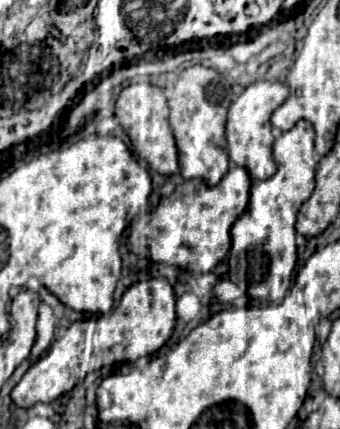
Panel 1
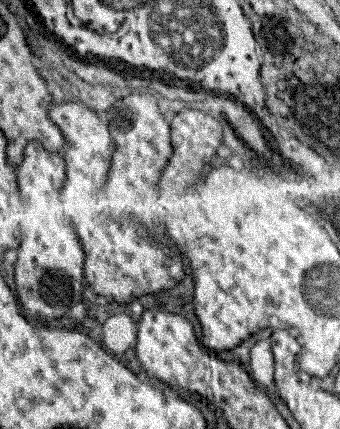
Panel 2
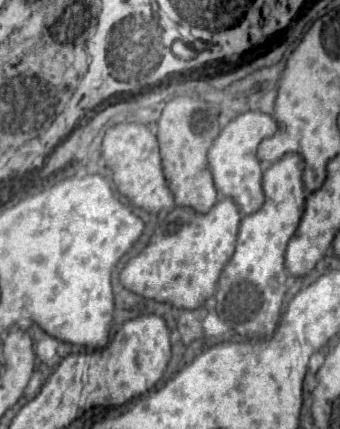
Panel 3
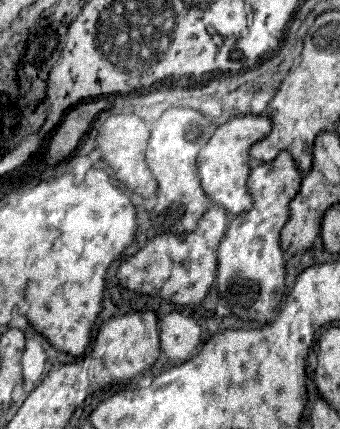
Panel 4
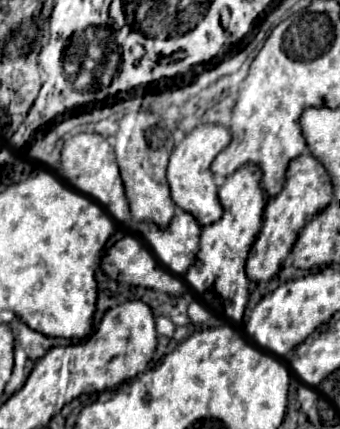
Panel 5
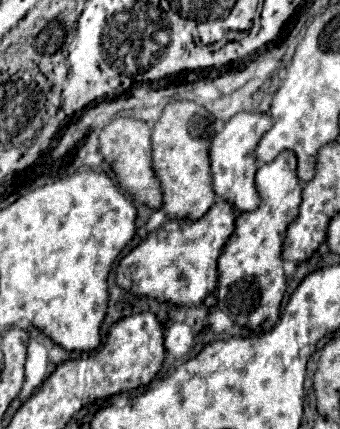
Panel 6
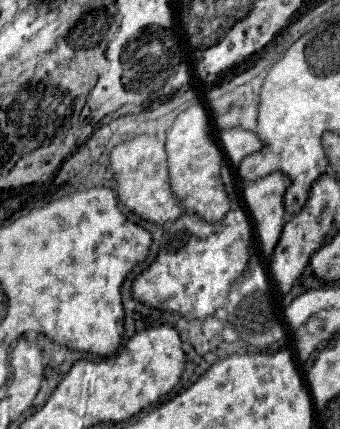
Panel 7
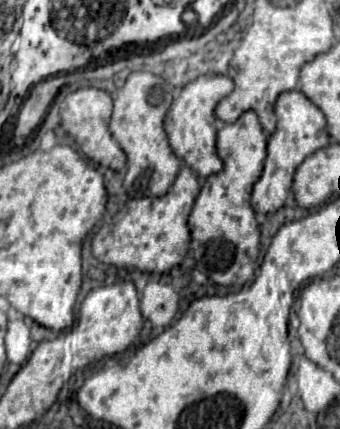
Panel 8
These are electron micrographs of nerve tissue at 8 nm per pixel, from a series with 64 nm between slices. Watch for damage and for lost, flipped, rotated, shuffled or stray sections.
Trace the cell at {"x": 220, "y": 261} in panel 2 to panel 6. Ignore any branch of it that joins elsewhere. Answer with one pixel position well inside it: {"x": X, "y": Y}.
{"x": 50, "y": 253}

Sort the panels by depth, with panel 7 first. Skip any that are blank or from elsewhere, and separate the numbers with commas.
7, 3, 5, 1, 6, 2, 8, 4

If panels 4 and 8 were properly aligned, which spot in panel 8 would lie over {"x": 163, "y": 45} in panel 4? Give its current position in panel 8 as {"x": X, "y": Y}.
{"x": 117, "y": 14}

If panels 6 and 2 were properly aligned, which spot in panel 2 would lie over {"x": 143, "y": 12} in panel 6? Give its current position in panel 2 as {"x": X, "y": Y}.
{"x": 180, "y": 5}

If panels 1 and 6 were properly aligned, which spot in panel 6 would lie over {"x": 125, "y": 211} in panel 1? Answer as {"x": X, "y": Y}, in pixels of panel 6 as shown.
{"x": 113, "y": 247}

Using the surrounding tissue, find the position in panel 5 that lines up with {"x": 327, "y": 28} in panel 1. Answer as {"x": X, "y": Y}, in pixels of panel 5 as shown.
{"x": 270, "y": 64}

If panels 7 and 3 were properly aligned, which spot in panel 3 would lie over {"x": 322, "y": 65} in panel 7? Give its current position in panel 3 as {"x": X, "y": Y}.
{"x": 337, "y": 49}

